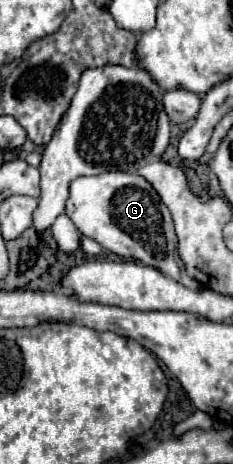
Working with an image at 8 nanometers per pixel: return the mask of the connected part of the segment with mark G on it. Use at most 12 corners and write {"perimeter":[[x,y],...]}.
{"perimeter":[[139,174],[81,176],[65,214],[183,282],[173,220]]}

